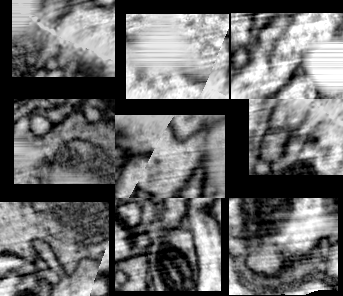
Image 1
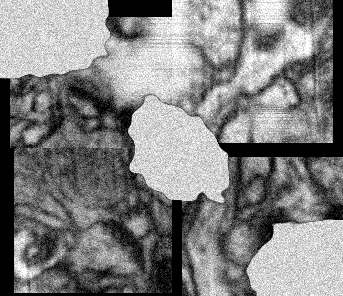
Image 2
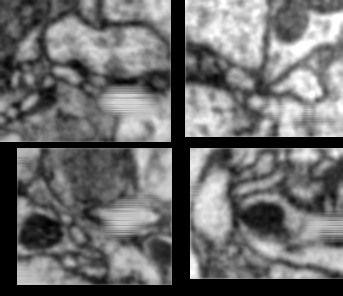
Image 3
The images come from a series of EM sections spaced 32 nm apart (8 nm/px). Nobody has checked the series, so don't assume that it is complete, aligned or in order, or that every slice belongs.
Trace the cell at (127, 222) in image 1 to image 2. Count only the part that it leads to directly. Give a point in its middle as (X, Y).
(137, 225)

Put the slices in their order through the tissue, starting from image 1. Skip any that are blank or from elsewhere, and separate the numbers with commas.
1, 2, 3

